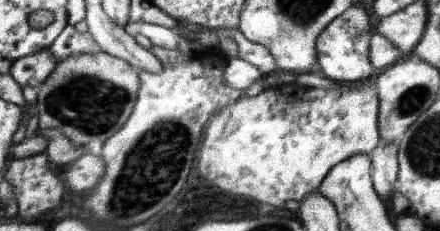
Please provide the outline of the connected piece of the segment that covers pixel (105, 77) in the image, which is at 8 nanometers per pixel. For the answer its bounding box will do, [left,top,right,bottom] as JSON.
[37,50,140,147]

